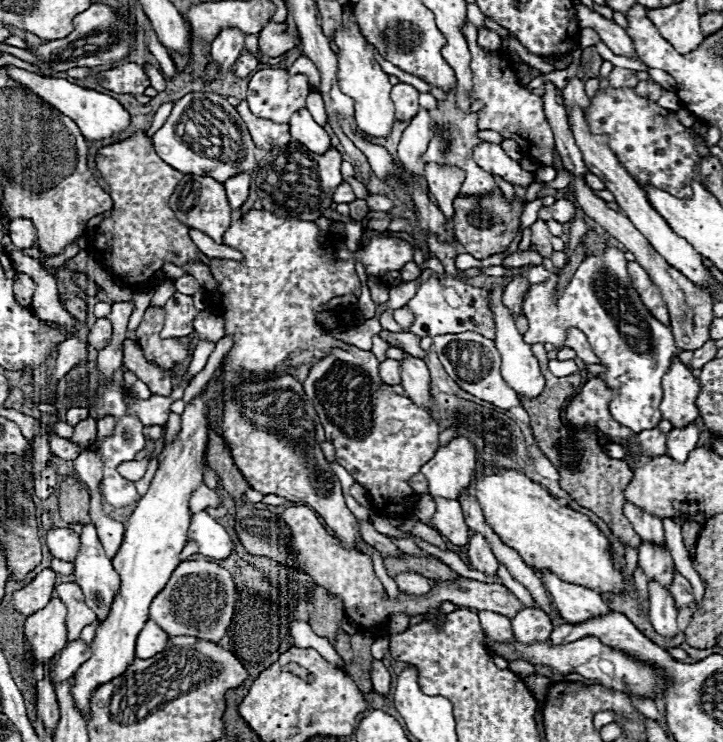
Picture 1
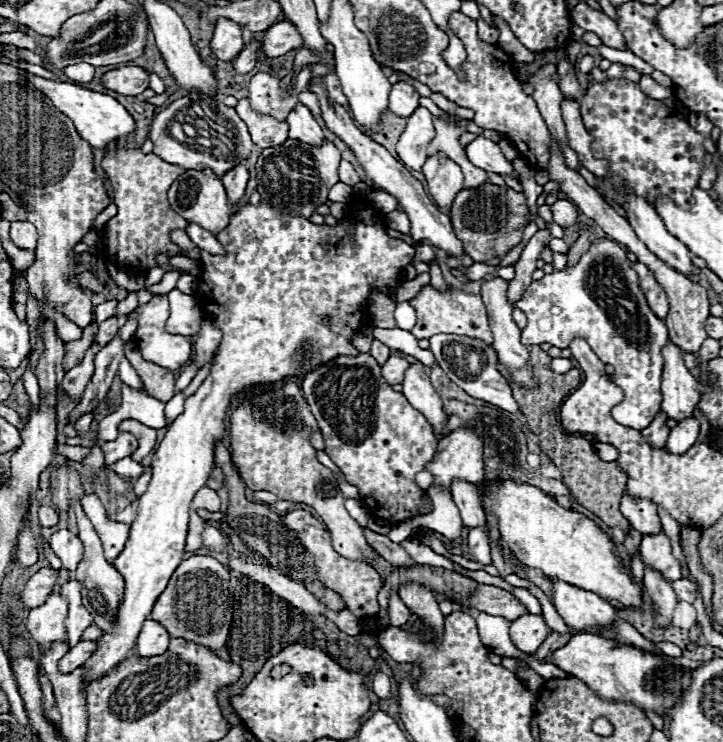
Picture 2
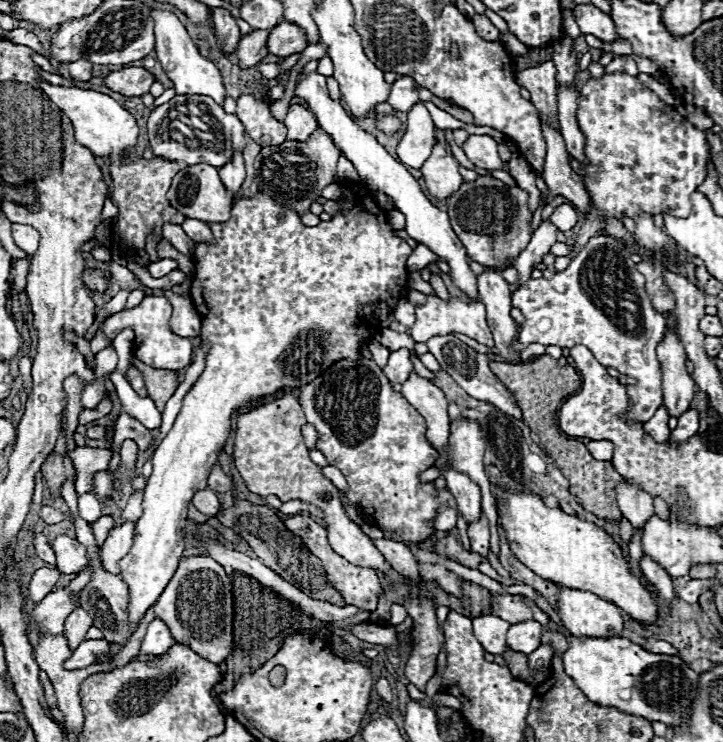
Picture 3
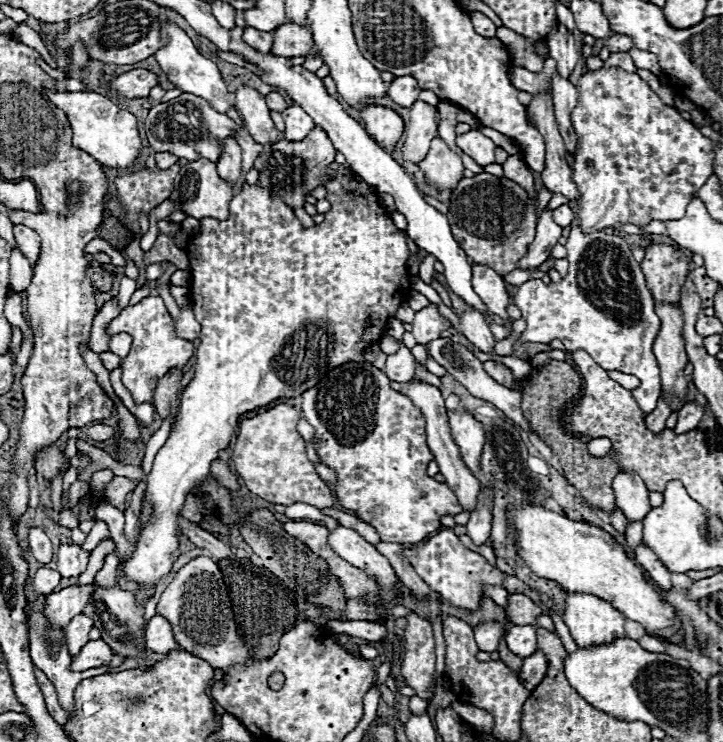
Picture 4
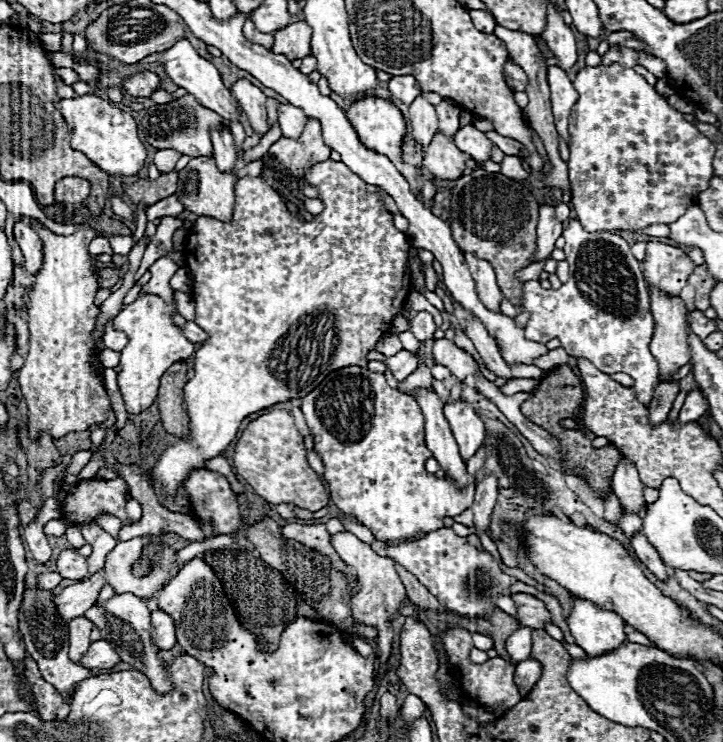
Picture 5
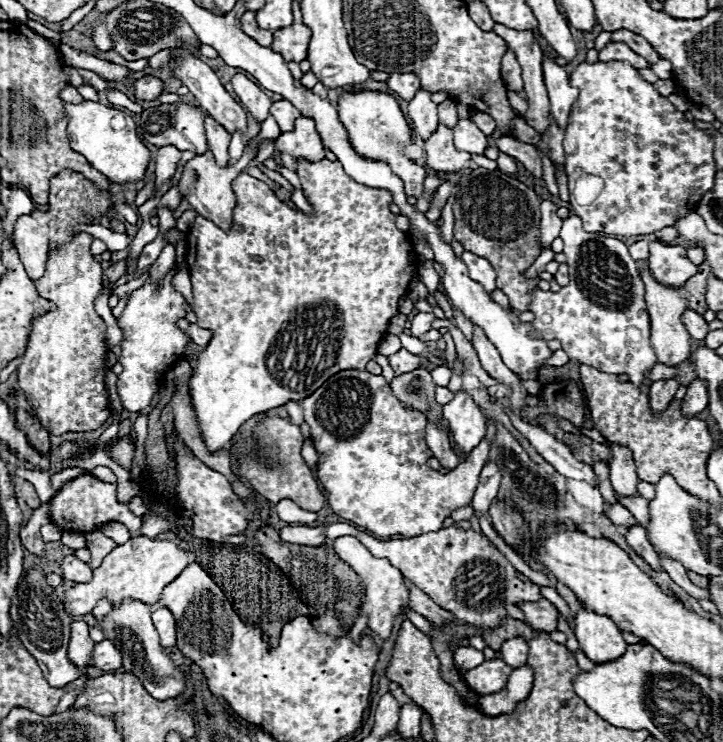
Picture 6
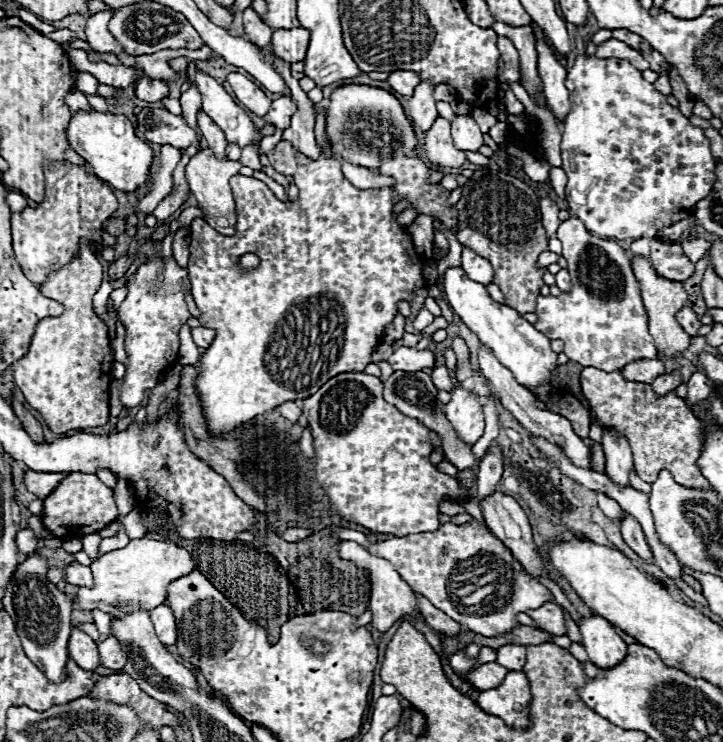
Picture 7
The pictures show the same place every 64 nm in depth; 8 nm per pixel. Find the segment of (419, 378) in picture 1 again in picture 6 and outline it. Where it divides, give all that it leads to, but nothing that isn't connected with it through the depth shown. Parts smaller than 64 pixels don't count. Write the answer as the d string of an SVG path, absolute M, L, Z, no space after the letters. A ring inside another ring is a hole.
M428 422L428 426L426 426L426 444L428 444L428 448L434 452L434 458L438 458L438 462L440 462L444 468L454 470L454 468L460 464L458 454L452 450L448 432L446 432L440 424Z

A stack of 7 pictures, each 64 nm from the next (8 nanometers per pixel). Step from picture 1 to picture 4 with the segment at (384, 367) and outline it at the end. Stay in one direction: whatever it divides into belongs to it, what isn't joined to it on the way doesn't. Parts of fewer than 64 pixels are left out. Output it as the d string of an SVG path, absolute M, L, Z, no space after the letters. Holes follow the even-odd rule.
M400 346L396 354L390 354L384 368L386 376L400 384L410 382L414 378L414 370L416 370L416 360L406 346Z

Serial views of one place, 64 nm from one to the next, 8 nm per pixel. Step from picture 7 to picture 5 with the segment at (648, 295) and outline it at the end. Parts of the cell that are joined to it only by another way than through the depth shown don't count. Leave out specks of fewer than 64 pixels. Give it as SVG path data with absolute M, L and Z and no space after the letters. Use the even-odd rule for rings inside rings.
M650 288L650 308L656 318L656 330L650 342L650 350L654 358L660 364L660 376L662 382L678 382L672 380L672 376L680 370L680 366L690 362L690 352L688 352L688 334L686 334L686 304L680 298L670 298L668 294Z

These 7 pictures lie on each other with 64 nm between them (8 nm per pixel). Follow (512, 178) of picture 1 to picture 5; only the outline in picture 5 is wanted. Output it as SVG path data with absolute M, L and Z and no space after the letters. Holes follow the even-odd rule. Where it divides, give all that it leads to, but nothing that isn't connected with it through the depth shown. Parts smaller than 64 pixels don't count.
M468 124L466 128L458 130L454 136L454 144L466 152L470 158L474 158L476 162L486 162L490 160L490 148L492 142L486 138L484 132L476 130L472 124Z

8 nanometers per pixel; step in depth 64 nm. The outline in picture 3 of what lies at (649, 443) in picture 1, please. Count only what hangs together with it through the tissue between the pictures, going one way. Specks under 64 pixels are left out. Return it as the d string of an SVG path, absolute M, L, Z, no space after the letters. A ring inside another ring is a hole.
M660 406L656 410L656 414L644 424L644 432L648 436L652 436L652 440L658 440L658 442L666 442L670 438L670 428L668 428L668 412Z

